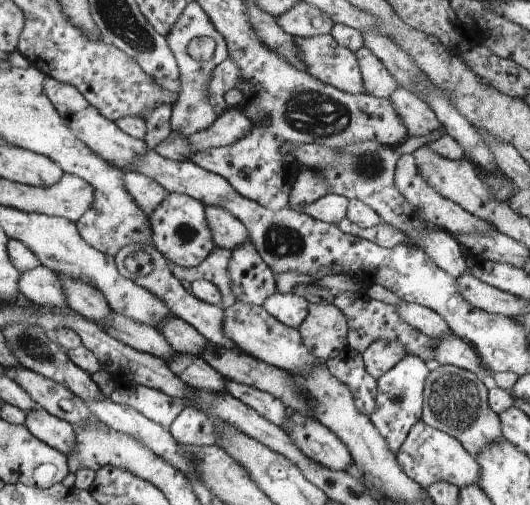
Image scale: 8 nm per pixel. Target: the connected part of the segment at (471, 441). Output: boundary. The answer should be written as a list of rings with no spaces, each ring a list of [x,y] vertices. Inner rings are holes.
[[[436,364],[425,395],[422,420],[456,437],[473,457],[477,458],[482,451],[503,438],[501,418],[490,408],[489,390],[476,373],[452,364]]]

